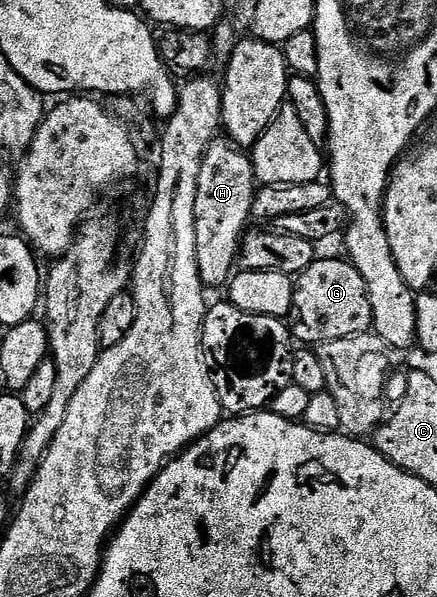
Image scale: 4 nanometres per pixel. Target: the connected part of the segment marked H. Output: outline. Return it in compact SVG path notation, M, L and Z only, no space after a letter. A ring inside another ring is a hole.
M231 139L213 141L202 159L202 171L198 175L198 195L194 203L194 231L198 243L200 278L209 290L216 289L219 285L220 288L227 286L234 276L234 270L238 265L240 246L250 225L248 220L253 220L254 217L252 204L258 188L256 177L258 177L258 170L253 158L246 152L245 146L235 145Z

